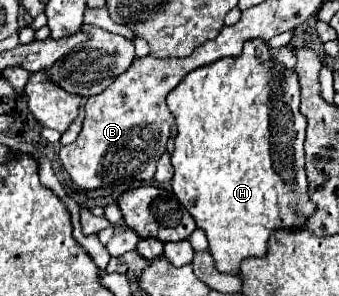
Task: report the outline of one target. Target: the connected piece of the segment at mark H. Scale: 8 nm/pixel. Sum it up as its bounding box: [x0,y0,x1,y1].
[167,39,317,275]

